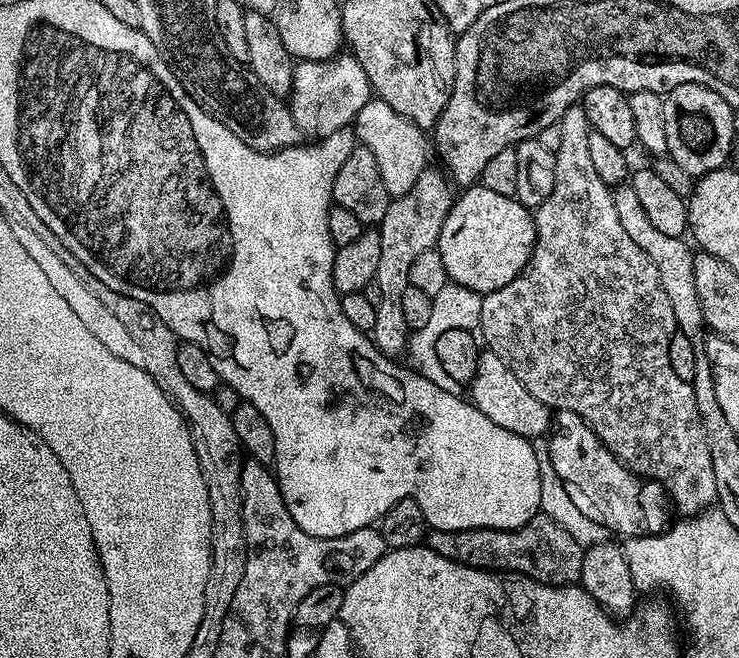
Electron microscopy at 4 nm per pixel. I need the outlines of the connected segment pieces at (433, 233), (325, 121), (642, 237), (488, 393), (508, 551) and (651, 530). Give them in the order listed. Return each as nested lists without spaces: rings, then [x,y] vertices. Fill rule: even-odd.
[[[426,166],[422,174],[418,174],[418,182],[406,190],[406,194],[389,199],[386,218],[378,226],[382,254],[378,257],[378,270],[374,287],[378,293],[374,330],[371,337],[376,347],[385,356],[399,357],[408,345],[410,329],[406,317],[402,315],[402,294],[410,287],[410,265],[422,250],[436,248],[436,240],[442,230],[442,222],[446,222],[446,214],[452,209],[453,189],[439,167]]]
[[[337,54],[331,60],[301,60],[293,67],[290,107],[294,122],[298,122],[305,137],[329,136],[334,134],[334,130],[351,125],[362,106],[371,103],[371,100],[366,70],[362,70],[351,54]]]
[[[631,183],[615,185],[612,188],[612,198],[614,211],[618,214],[618,222],[622,222],[626,234],[630,234],[631,240],[648,255],[650,262],[654,262],[658,270],[660,285],[662,290],[666,290],[666,298],[670,298],[670,306],[674,310],[677,329],[682,334],[686,334],[690,342],[694,342],[697,350],[703,349],[706,325],[702,306],[698,302],[698,286],[694,286],[694,252],[689,241],[678,236],[661,234],[650,223],[650,218],[646,218],[646,210],[642,210],[642,206],[638,203],[638,194],[634,194]]]
[[[487,350],[481,351],[470,391],[472,391],[470,393],[472,403],[478,410],[482,410],[482,414],[486,414],[486,418],[490,418],[490,422],[498,422],[498,426],[514,434],[537,438],[536,436],[542,435],[544,431],[547,433],[553,427],[553,409],[538,402],[538,398],[534,398],[534,394],[530,394],[526,386],[522,386],[514,370],[510,370],[510,366],[506,366],[506,362],[498,358],[498,354]]]
[[[537,514],[520,528],[471,528],[470,530],[431,529],[426,546],[450,562],[470,568],[487,568],[489,572],[517,572],[543,584],[575,584],[580,579],[585,549],[558,522],[549,516]]]
[[[560,412],[558,423],[555,425],[551,436],[552,441],[548,444],[546,459],[551,462],[552,468],[558,474],[560,481],[567,484],[571,489],[570,499],[573,500],[574,506],[578,506],[578,510],[582,510],[582,514],[586,514],[586,518],[591,518],[592,521],[598,522],[609,533],[617,532],[620,538],[653,536],[669,527],[670,520],[664,517],[664,504],[666,508],[664,489],[656,482],[642,483],[641,477],[637,476],[635,472],[631,472],[629,468],[625,468],[624,463],[597,438],[594,430],[590,430],[587,422],[582,418],[578,418],[578,414]]]

